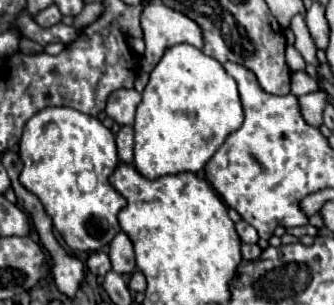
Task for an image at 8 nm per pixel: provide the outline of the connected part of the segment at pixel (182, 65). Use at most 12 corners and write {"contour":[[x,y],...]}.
{"contour":[[171,46],[135,116],[145,178],[201,172],[243,124],[235,80]]}

